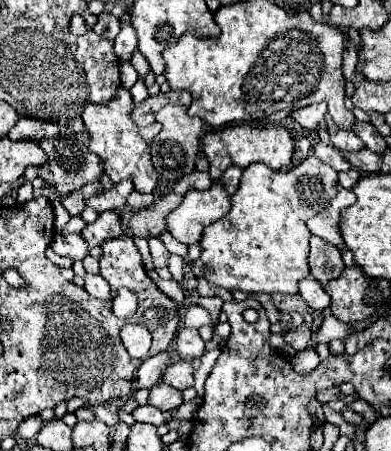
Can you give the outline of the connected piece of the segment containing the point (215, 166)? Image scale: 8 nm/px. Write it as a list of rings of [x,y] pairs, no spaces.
[[[227,126],[219,130],[211,130],[203,136],[203,152],[209,160],[209,176],[213,180],[221,178],[221,174],[229,166],[239,166],[245,168],[247,164],[253,162],[263,162],[273,170],[283,170],[291,164],[293,158],[293,138],[283,126],[273,126],[273,128],[253,128],[253,126]]]

